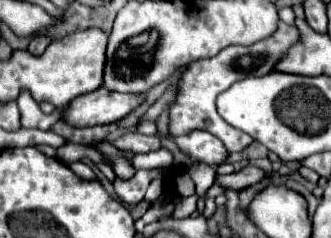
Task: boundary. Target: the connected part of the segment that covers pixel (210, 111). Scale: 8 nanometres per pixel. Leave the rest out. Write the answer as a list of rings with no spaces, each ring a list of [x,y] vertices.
[[[279,21],[279,29],[273,33],[273,37],[263,39],[261,43],[255,43],[255,45],[249,45],[249,47],[243,47],[243,45],[225,47],[225,51],[221,51],[219,55],[215,55],[211,59],[199,59],[199,61],[189,63],[185,67],[185,71],[181,73],[179,95],[177,95],[177,99],[175,99],[175,103],[169,111],[169,117],[171,117],[169,131],[171,131],[171,135],[185,135],[193,129],[205,129],[205,131],[213,133],[215,137],[219,137],[229,153],[243,151],[253,139],[247,133],[231,127],[229,123],[225,123],[217,115],[215,99],[217,99],[219,93],[229,89],[235,81],[241,81],[245,77],[261,77],[261,75],[273,71],[273,67],[287,55],[289,47],[293,47],[297,41],[299,41],[297,27],[291,27],[291,25],[285,25],[283,21]]]

